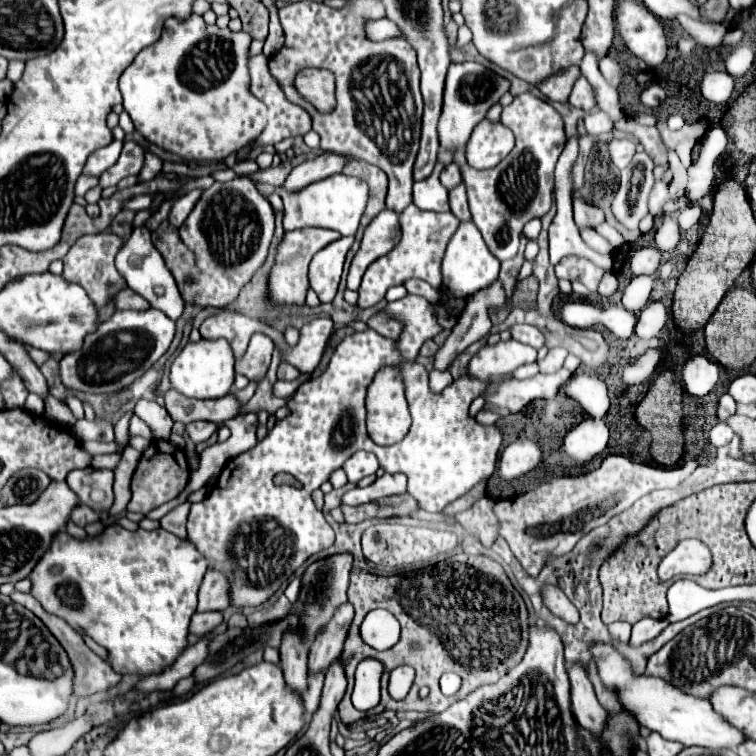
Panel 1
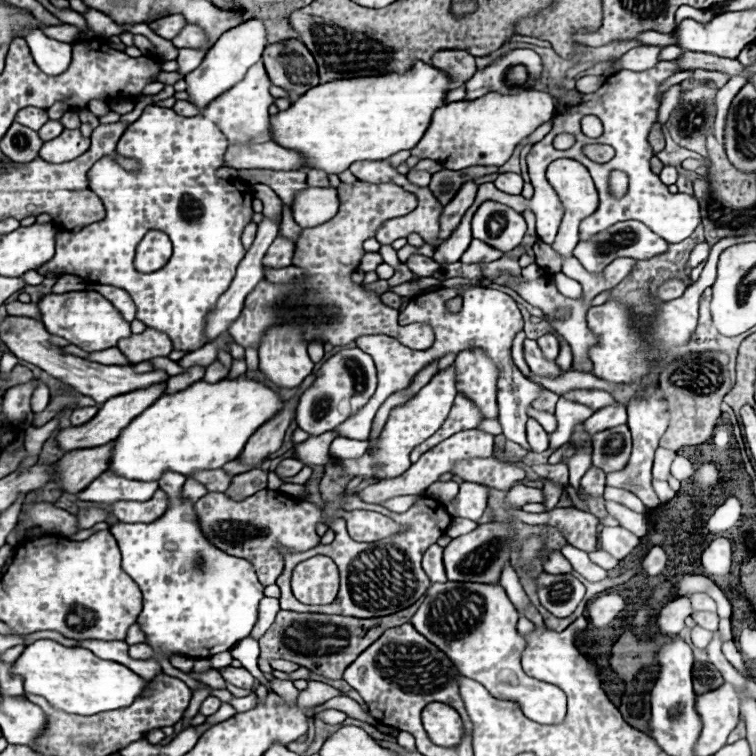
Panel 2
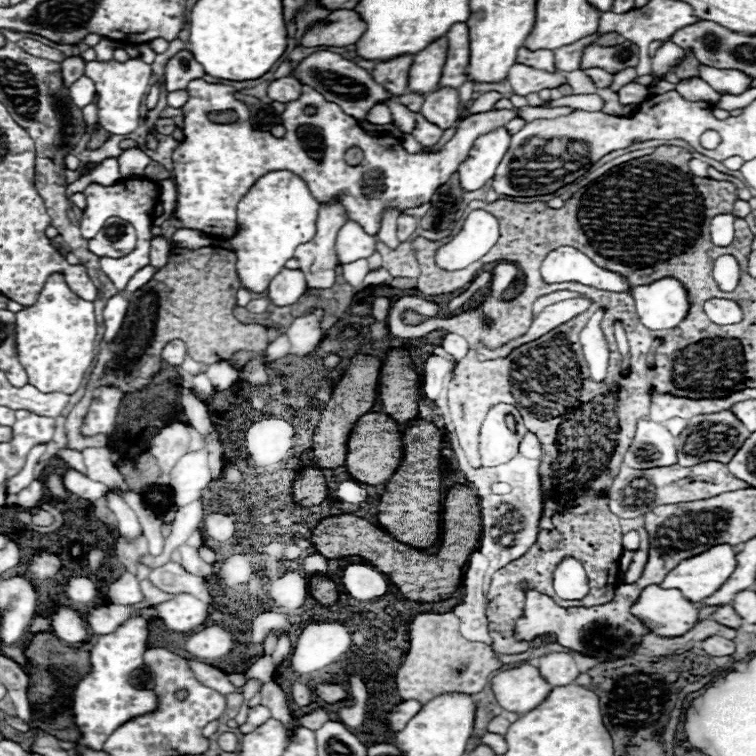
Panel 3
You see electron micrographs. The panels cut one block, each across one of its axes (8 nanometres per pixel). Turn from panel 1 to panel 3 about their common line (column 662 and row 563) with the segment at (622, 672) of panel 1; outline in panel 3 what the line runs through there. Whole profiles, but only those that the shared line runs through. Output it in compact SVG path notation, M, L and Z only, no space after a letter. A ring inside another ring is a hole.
M720 544L702 552L700 556L692 556L682 560L660 584L662 588L678 588L684 596L698 604L700 600L712 596L734 572L736 568L736 552L730 544Z

